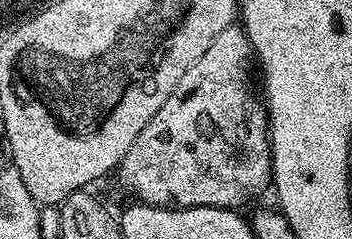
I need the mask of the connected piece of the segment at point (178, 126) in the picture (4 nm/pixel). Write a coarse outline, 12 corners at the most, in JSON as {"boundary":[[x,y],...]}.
{"boundary":[[225,28],[116,177],[158,208],[267,191],[246,29]]}

